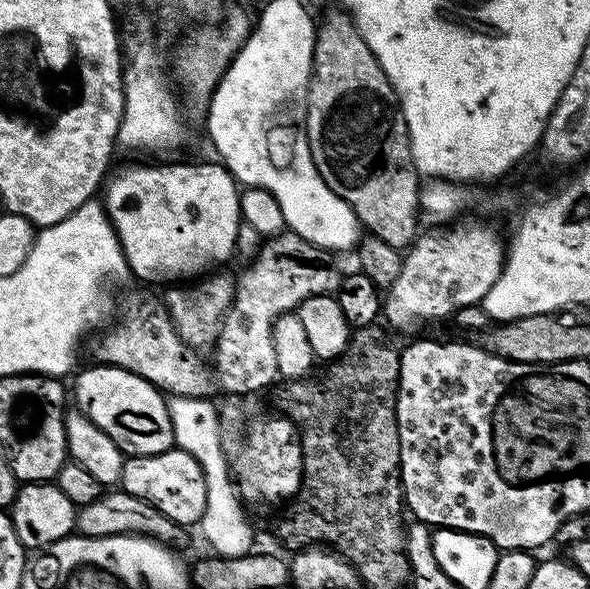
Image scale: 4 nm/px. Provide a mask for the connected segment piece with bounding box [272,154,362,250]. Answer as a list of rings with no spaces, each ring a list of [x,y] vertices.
[[[307,154],[301,156],[293,159],[292,177],[287,182],[278,182],[278,186],[274,186],[272,191],[274,198],[280,203],[285,225],[322,249],[351,249],[362,234],[356,215],[352,213],[348,203],[338,198],[338,194],[330,190],[330,186],[326,186],[326,182],[312,165],[312,157]]]

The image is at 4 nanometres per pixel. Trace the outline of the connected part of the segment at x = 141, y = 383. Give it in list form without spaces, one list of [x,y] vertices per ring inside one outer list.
[[[95,366],[76,376],[75,407],[119,446],[125,457],[169,452],[176,444],[165,393],[125,368]]]

